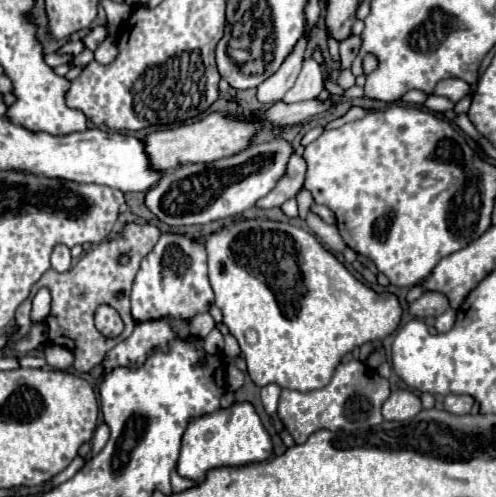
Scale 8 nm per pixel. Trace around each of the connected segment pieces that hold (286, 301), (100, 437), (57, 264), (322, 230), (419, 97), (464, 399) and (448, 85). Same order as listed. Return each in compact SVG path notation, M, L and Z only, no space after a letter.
M239 219L239 221L227 223L221 231L211 233L209 239L205 241L205 247L207 247L207 255L209 255L209 281L211 281L211 287L213 287L213 293L215 293L215 305L221 309L223 323L229 327L229 333L239 341L241 355L243 355L243 359L247 363L247 373L249 373L251 381L257 387L265 387L269 383L275 383L279 387L295 389L295 391L301 391L301 393L307 393L307 391L313 391L313 389L321 389L321 387L325 387L331 381L331 375L335 373L335 367L339 365L343 355L351 353L355 347L361 347L363 343L385 339L401 323L403 307L401 307L397 295L393 295L389 291L377 293L371 287L363 285L359 279L355 279L345 269L345 265L335 255L331 255L317 241L317 237L313 233L309 233L305 229L299 229L295 225L279 223L279 221L271 221L271 219Z
M101 423L99 427L97 427L97 431L95 431L95 437L93 437L93 449L91 449L91 453L85 457L87 461L93 457L93 455L97 455L99 451L101 451L101 447L107 443L107 439L109 439L109 427L107 427L107 423Z
M67 245L55 247L55 251L51 253L51 267L55 271L67 271L71 267L71 253Z
M309 213L307 225L309 225L309 229L311 229L325 245L329 245L331 249L335 249L335 251L343 251L343 249L345 249L345 243L343 243L343 239L341 239L341 235L339 235L339 231L337 231L335 225L327 225L327 223L321 221L315 213Z
M411 90L407 92L400 101L411 105L422 105L427 99L428 95L422 91Z
M447 395L445 397L445 409L451 411L453 415L465 415L473 407L473 399L469 395Z
M449 78L440 81L435 87L433 94L444 96L453 103L460 101L471 90L471 86L461 79Z

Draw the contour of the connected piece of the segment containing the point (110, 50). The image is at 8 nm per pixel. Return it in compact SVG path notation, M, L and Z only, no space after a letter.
M105 39L97 49L95 49L95 61L107 65L115 59L117 55L117 47L115 47L115 41L113 39Z

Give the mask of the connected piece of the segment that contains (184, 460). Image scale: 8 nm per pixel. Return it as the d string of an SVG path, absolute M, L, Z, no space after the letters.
M249 401L233 403L231 407L219 407L211 415L201 415L199 419L191 419L181 439L181 453L177 461L177 471L181 477L201 481L209 469L223 465L247 465L265 461L273 455L271 437L265 431L255 407Z

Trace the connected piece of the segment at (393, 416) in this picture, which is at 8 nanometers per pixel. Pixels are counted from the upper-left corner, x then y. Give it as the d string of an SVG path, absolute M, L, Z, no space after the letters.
M397 389L383 403L383 419L387 421L407 421L421 411L421 399L409 389Z

